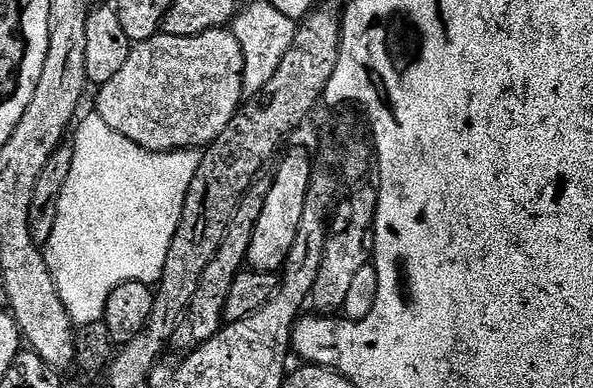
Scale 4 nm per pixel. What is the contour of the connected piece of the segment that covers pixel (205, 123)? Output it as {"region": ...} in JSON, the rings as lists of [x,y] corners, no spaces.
{"region":[[[225,27],[203,31],[194,37],[158,35],[146,41],[136,42],[129,50],[127,63],[123,63],[123,71],[119,71],[115,75],[115,79],[111,79],[111,83],[100,86],[96,93],[97,105],[95,105],[95,112],[101,116],[103,123],[107,123],[107,127],[111,127],[111,131],[119,131],[119,135],[131,139],[131,143],[135,143],[144,149],[150,149],[152,153],[172,153],[187,149],[200,150],[202,147],[207,147],[213,142],[225,130],[227,123],[231,123],[231,119],[242,108],[243,94],[245,93],[245,55],[241,50],[239,39]]]}

